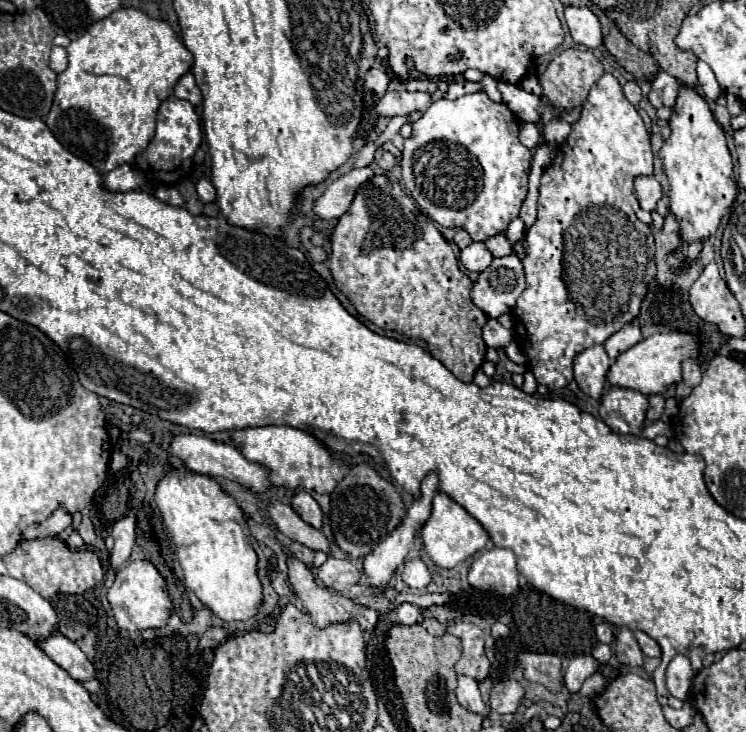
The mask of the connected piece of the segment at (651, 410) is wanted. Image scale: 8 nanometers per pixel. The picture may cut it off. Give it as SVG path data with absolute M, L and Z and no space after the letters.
M660 394L648 396L648 414L646 414L646 418L648 418L650 422L654 422L654 420L658 420L658 418L662 416L662 412L664 412L664 402L666 402L666 398L660 396Z

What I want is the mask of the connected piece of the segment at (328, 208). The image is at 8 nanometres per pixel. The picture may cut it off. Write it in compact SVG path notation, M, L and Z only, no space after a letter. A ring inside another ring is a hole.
M370 166L364 168L352 168L348 174L334 180L328 190L316 200L314 212L324 220L336 220L340 218L348 208L350 202L358 190L360 184L370 180L374 176L374 170Z

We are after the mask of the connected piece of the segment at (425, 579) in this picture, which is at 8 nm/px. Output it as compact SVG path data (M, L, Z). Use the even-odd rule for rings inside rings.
M414 558L410 562L406 562L404 572L402 572L402 580L410 586L410 588L426 588L430 584L430 572L424 566L424 562L420 558Z

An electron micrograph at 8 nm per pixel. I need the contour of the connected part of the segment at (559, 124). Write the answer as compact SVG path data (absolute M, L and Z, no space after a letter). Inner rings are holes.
M554 118L546 128L544 128L544 138L550 146L560 148L560 144L564 144L564 140L568 138L570 132L570 124L566 124L562 118Z

